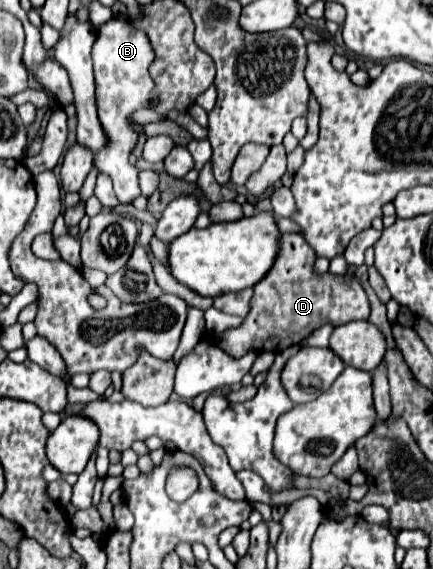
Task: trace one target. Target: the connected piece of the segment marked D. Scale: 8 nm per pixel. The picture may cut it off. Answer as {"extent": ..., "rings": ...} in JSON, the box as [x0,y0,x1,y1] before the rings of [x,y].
{"extent":[218,232,370,358],"rings":[[[284,232],[278,240],[278,256],[270,272],[254,286],[254,296],[250,302],[250,312],[246,322],[238,328],[228,328],[218,344],[236,358],[246,354],[246,350],[256,352],[280,352],[288,346],[300,344],[308,338],[316,328],[326,322],[348,324],[354,320],[368,320],[370,302],[358,280],[346,282],[344,276],[332,274],[314,274],[312,266],[316,260],[314,250],[310,250],[308,242],[294,232]]]}

